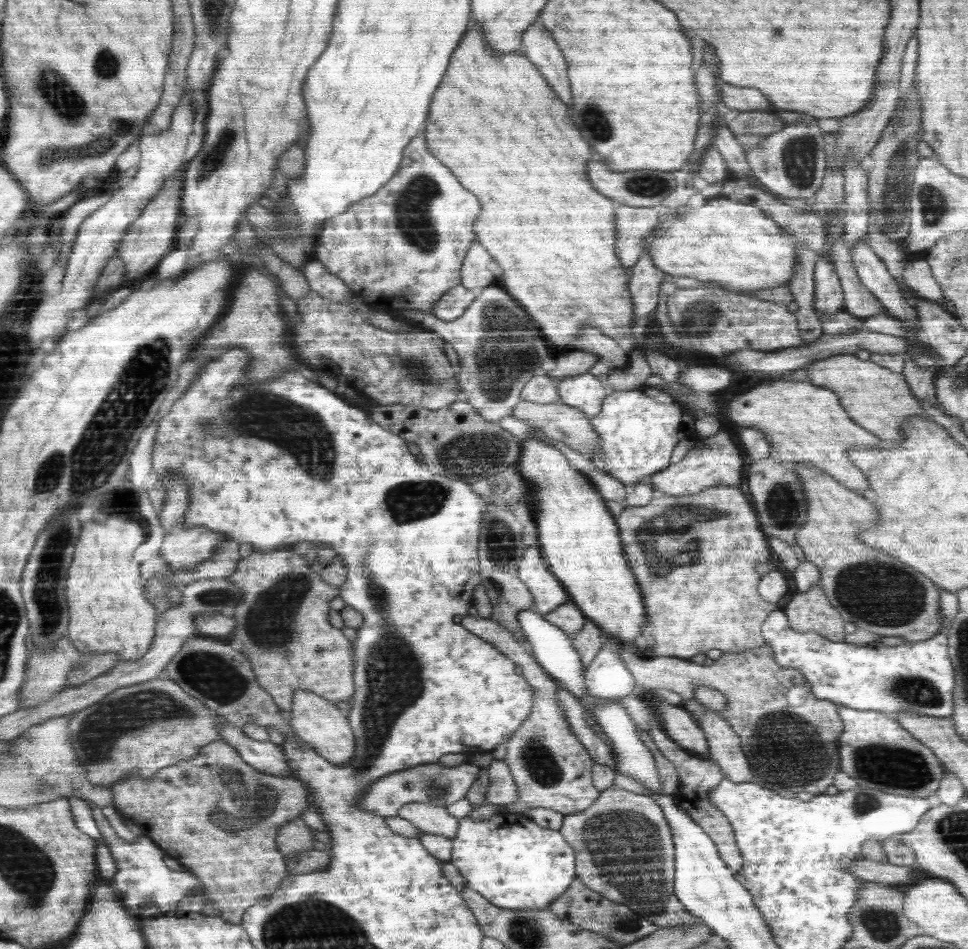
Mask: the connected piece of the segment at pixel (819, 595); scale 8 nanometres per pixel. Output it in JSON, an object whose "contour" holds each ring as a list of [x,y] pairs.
{"contour":[[[819,585],[811,586],[806,592],[797,591],[791,598],[792,600],[786,604],[786,610],[783,611],[789,618],[790,628],[800,633],[816,632],[830,641],[844,641],[844,618],[840,618],[841,614],[833,608],[832,602]]]}

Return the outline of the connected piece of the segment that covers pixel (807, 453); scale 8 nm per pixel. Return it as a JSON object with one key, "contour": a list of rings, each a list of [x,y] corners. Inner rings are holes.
{"contour":[[[782,377],[762,382],[728,398],[724,402],[723,416],[736,428],[749,426],[761,430],[777,460],[816,467],[846,484],[846,488],[854,488],[856,492],[860,490],[862,496],[874,498],[874,494],[868,490],[866,476],[854,466],[847,453],[854,447],[882,447],[883,441],[854,421],[841,405],[840,397],[832,390]]]}

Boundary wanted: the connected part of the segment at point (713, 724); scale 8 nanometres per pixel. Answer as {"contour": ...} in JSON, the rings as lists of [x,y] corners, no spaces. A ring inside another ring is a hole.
{"contour":[[[705,709],[697,720],[704,729],[706,738],[709,738],[710,752],[707,758],[720,765],[725,778],[736,781],[738,784],[753,780],[752,765],[741,748],[738,732],[716,712]]]}

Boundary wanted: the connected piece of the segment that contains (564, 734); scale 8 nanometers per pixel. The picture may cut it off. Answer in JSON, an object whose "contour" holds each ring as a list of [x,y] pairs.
{"contour":[[[466,616],[462,624],[466,624],[470,632],[478,632],[482,640],[496,646],[510,657],[510,660],[515,661],[516,666],[522,670],[522,676],[533,688],[534,696],[537,696],[528,718],[514,733],[509,744],[506,744],[506,755],[503,760],[509,766],[519,792],[519,798],[506,810],[522,813],[540,807],[561,812],[563,815],[588,810],[600,793],[593,783],[594,762],[581,738],[573,732],[564,708],[557,704],[557,692],[560,691],[558,682],[538,665],[530,646],[517,641],[503,624],[491,618],[478,616]]]}

